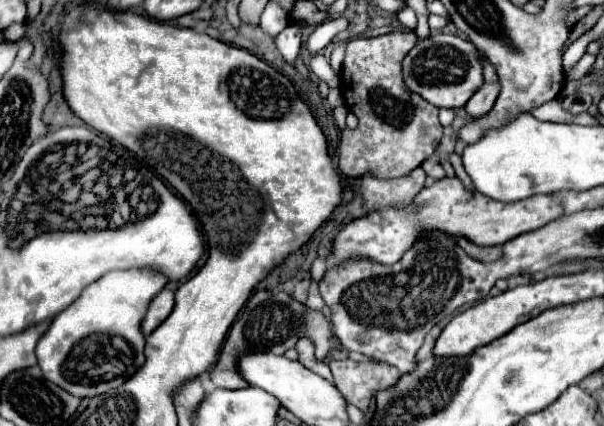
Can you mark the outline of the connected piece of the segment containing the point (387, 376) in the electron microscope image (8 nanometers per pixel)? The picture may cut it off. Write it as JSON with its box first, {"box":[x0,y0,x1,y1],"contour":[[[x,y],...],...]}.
{"box":[330,360,400,410],"contour":[[[332,360],[330,370],[334,384],[348,404],[362,410],[362,404],[370,404],[378,390],[390,388],[400,378],[400,372],[386,362],[366,360]]]}

